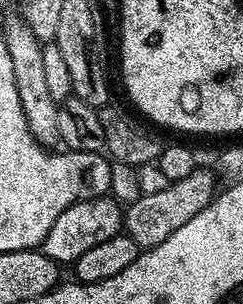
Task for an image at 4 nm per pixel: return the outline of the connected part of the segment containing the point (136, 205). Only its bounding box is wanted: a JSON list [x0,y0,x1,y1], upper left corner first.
[124,168,216,248]

